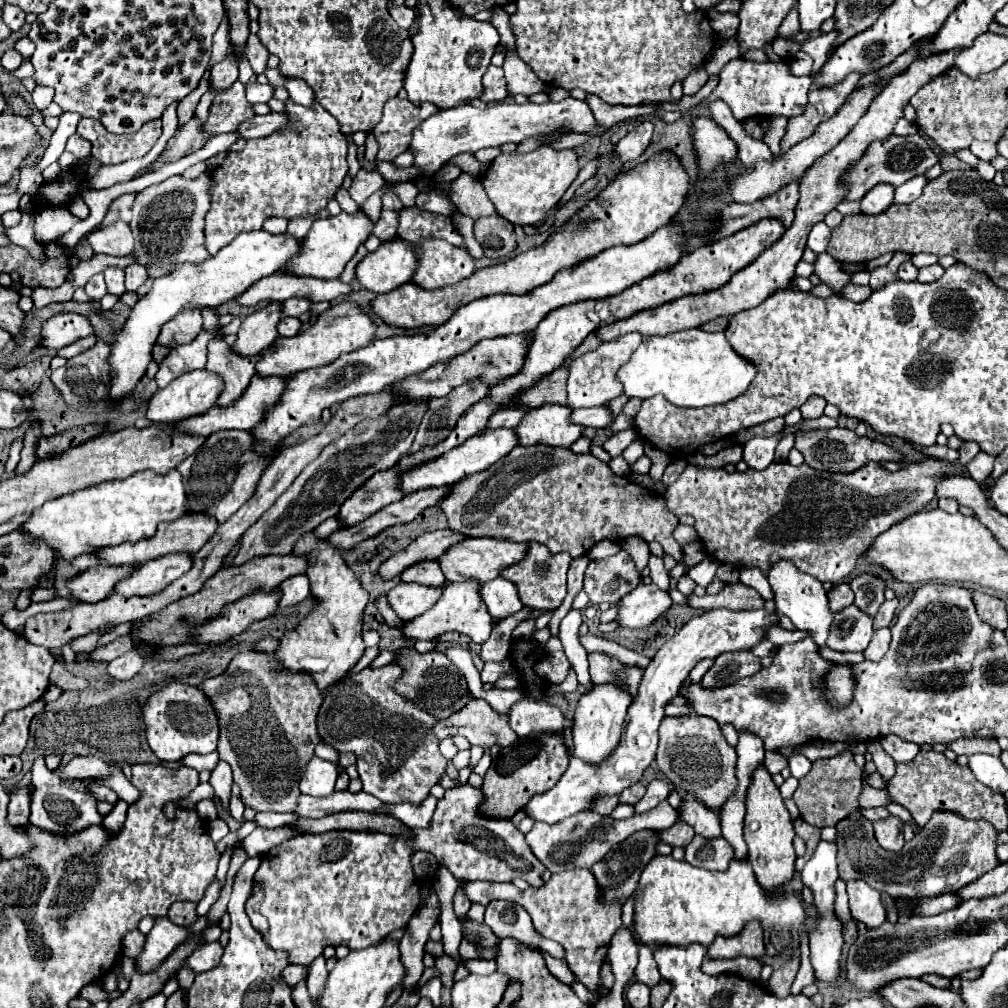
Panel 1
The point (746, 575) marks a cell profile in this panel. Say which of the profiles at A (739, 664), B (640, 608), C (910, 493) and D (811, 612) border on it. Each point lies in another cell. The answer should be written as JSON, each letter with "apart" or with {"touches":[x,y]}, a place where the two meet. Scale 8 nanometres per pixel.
{"A":"apart","B":"apart","C":{"touches":[755,567]},"D":{"touches":[771,587]}}

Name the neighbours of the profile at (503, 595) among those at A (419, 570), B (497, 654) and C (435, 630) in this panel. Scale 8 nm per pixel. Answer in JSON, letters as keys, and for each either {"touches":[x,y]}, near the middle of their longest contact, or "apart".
{"A":"apart","B":{"touches":[510,615]},"C":{"touches":[485,604]}}

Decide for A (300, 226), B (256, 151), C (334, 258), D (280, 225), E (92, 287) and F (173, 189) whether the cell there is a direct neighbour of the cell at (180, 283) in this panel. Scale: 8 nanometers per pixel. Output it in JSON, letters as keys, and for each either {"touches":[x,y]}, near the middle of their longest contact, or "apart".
{"A":{"touches":[293,235]},"B":{"touches":[233,239]},"C":{"touches":[294,256]},"D":{"touches":[273,233]},"E":"apart","F":{"touches":[180,265]}}

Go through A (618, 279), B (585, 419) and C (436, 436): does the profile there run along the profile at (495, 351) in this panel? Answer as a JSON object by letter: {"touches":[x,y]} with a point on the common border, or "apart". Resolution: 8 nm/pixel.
{"A":{"touches":[457,355]},"B":"apart","C":{"touches":[462,383]}}

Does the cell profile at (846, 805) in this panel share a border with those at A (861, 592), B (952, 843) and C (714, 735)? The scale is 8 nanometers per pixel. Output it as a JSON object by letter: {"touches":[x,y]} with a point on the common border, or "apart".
{"A":"apart","B":{"touches":[846,817]},"C":"apart"}

